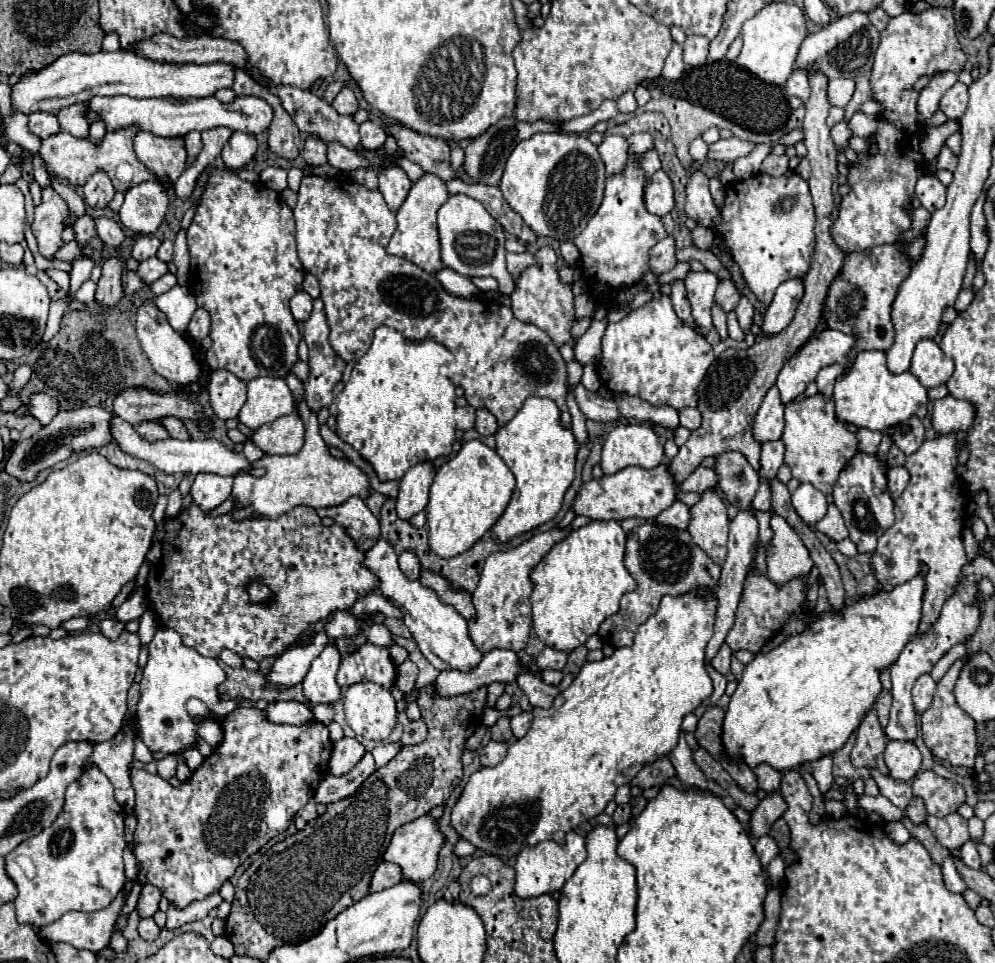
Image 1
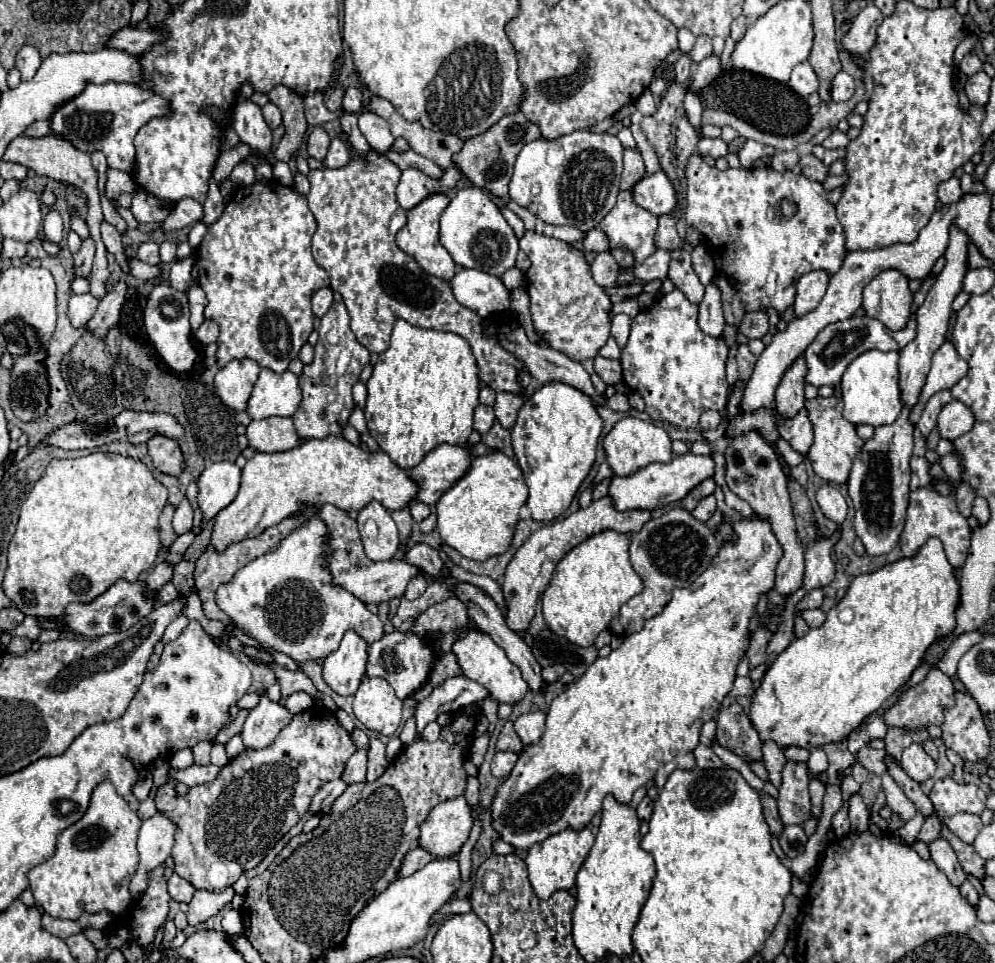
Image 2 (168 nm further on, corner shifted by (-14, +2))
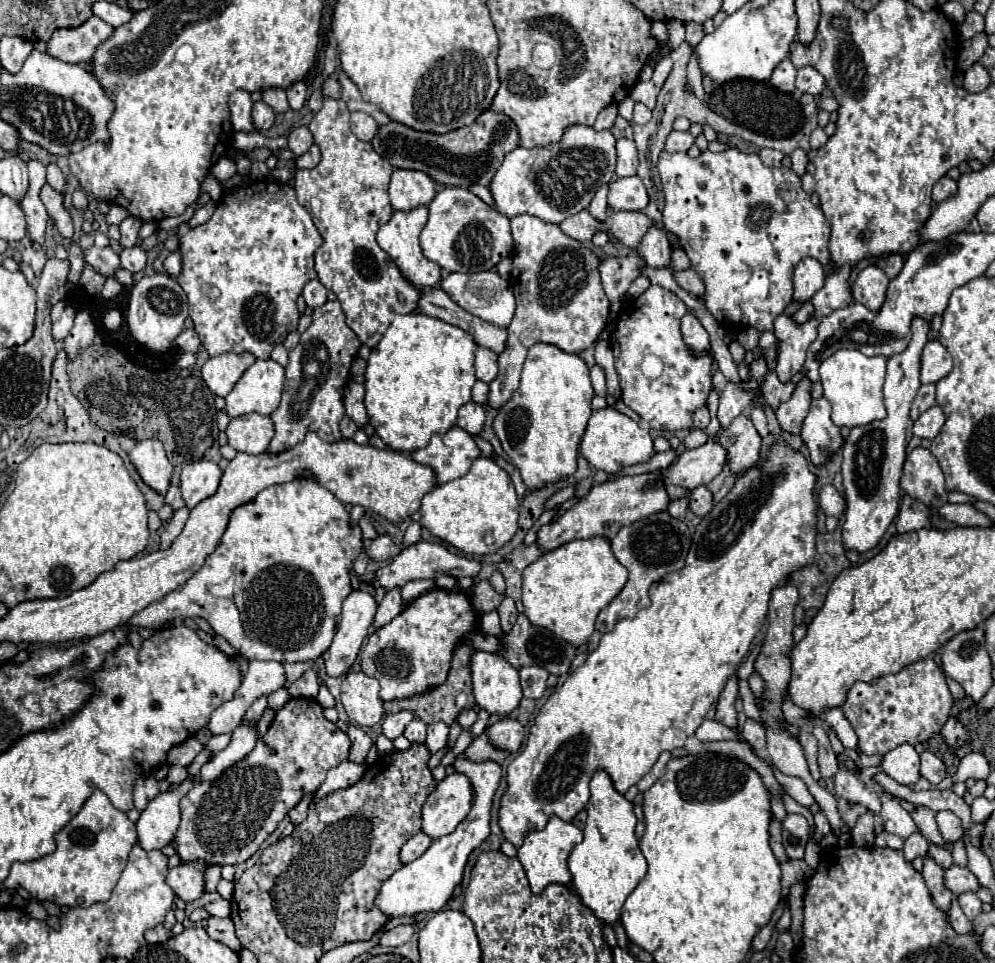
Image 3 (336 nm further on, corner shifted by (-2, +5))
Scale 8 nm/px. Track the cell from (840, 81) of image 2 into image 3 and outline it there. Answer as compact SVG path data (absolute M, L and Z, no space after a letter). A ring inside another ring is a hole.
M804 66L798 70L796 76L796 90L808 92L808 94L822 94L826 90L826 80L822 78L820 72L816 72L812 66Z

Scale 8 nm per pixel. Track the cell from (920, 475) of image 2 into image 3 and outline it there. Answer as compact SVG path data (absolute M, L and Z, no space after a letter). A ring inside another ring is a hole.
M922 446L914 448L908 454L900 486L908 496L930 508L940 508L948 502L948 492L944 488L944 474L940 470L940 464L930 454L930 450Z

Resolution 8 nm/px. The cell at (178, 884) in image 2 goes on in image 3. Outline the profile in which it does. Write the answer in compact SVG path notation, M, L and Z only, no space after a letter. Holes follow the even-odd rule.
M202 860L180 864L168 872L168 886L176 892L178 898L184 902L198 900L204 894L204 874L208 864L202 864Z

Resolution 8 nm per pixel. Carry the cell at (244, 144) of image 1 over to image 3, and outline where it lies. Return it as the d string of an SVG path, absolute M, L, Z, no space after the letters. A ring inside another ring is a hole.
M236 90L234 94L230 94L230 114L232 114L232 126L236 132L238 130L246 130L246 132L254 130L250 110L252 110L250 92Z

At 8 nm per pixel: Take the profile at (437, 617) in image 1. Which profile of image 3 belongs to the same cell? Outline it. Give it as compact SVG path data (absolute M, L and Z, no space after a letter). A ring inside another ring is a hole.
M474 652L470 660L474 696L488 714L508 716L522 700L520 676L504 658L490 652Z

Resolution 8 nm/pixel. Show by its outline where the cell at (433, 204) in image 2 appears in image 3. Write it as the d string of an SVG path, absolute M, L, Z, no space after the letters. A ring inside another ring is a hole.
M420 206L420 208L410 210L410 212L394 212L392 218L386 224L382 224L378 230L380 248L392 258L392 262L402 272L402 276L418 290L432 288L440 282L440 266L426 260L422 254L422 248L418 244L418 238L420 238L420 232L422 232L426 220L428 220L428 208Z

